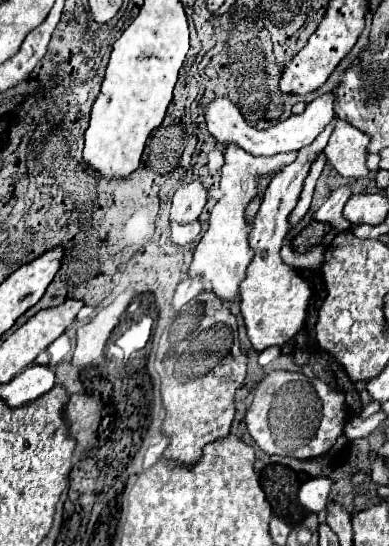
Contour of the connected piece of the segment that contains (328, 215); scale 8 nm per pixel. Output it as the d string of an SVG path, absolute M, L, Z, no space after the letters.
M348 186L336 188L336 190L330 194L330 198L316 210L314 220L316 220L316 222L328 222L336 234L348 230L348 228L350 228L350 222L344 220L342 208L344 208L344 204L346 204L346 200L348 200L350 196L352 196L352 190L350 190Z

